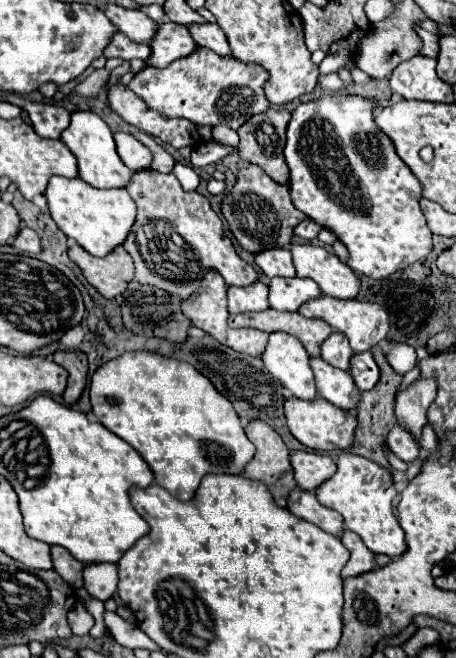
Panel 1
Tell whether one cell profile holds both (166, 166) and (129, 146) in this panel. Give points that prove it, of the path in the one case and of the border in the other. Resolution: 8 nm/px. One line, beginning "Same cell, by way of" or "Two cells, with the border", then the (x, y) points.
Two cells, with the border (133, 133), (152, 153), (151, 167)

